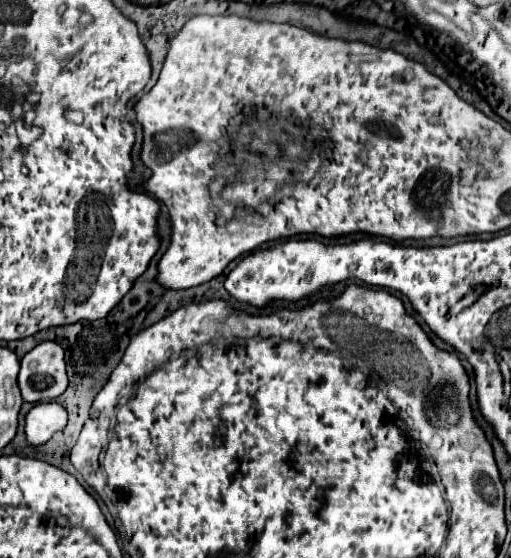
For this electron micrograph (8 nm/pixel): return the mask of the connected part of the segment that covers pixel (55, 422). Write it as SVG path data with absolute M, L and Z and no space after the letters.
M57 402L37 404L25 418L27 440L35 446L45 444L55 432L67 426L67 410Z

